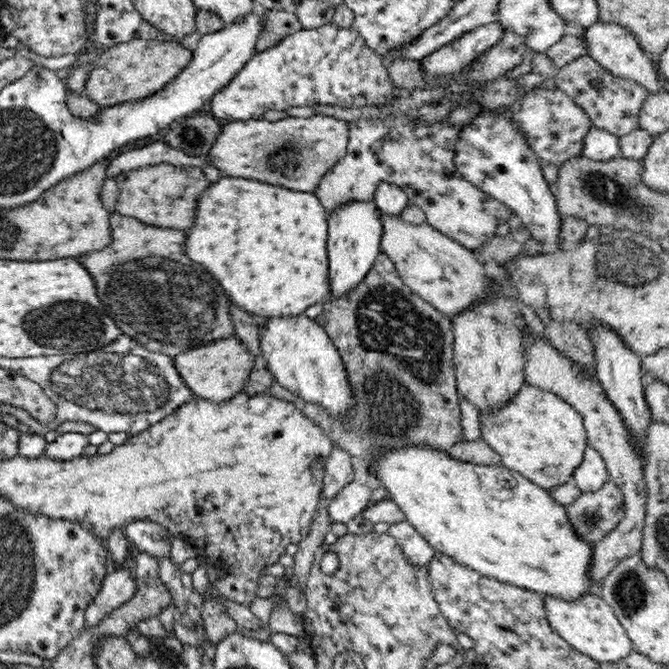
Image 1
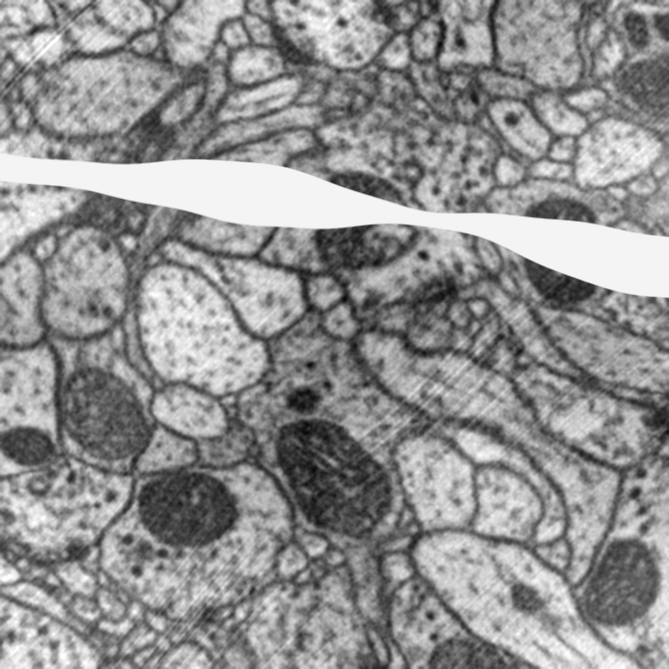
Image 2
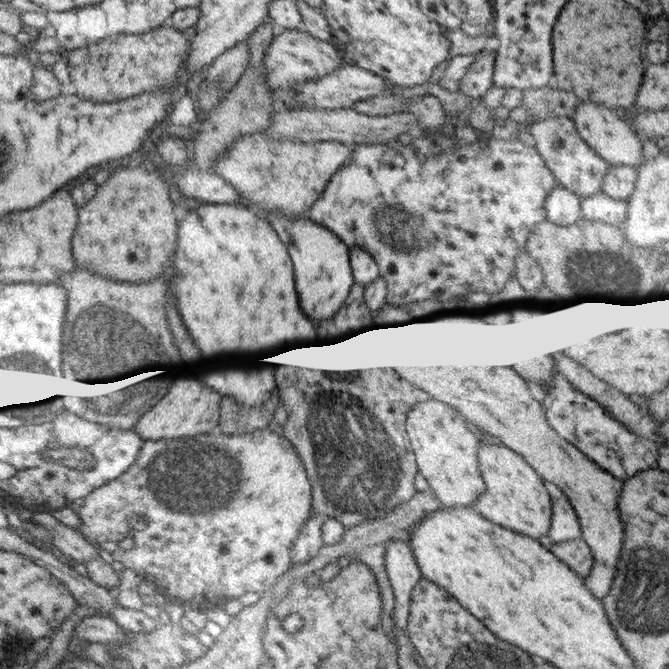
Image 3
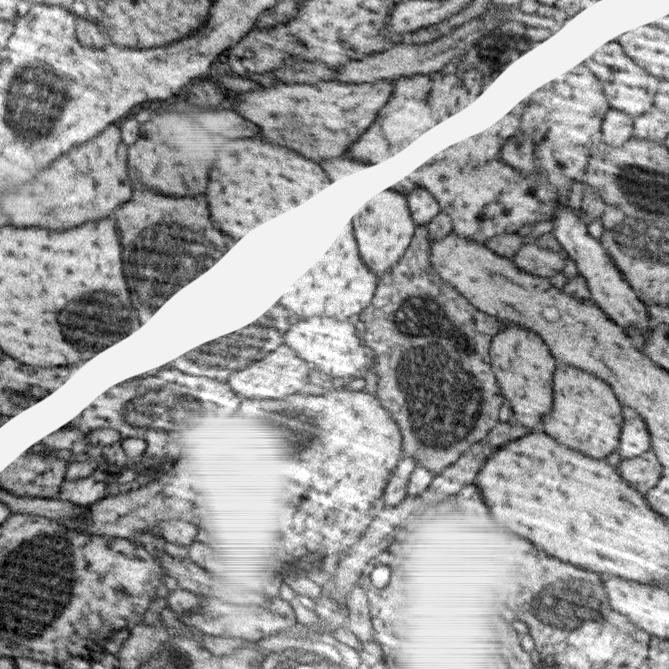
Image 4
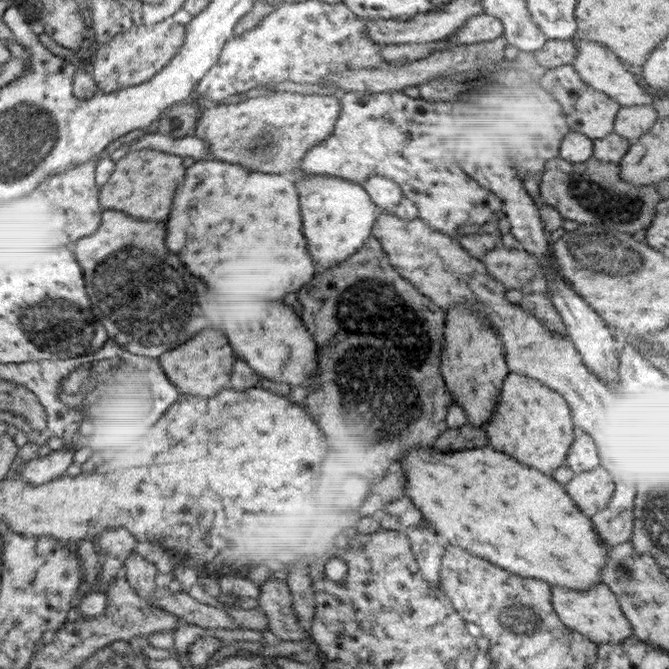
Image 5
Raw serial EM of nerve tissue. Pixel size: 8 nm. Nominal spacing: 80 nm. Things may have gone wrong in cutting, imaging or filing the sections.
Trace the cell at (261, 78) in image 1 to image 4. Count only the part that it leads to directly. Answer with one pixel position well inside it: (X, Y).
(342, 24)

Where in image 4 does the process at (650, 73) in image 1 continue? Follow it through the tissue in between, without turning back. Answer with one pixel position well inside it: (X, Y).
(650, 48)

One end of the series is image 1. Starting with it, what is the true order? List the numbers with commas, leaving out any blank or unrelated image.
1, 5, 4, 3, 2

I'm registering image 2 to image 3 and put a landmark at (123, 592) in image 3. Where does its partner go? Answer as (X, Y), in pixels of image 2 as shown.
(135, 632)

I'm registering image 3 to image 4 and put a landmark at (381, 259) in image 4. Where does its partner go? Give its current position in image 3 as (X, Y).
(318, 319)

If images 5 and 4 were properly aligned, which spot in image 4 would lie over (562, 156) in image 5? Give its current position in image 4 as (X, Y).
(604, 141)

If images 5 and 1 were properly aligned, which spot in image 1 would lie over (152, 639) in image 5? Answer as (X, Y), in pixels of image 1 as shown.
(175, 622)

